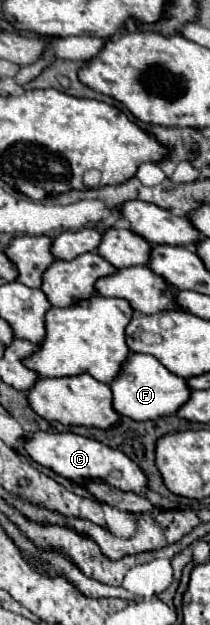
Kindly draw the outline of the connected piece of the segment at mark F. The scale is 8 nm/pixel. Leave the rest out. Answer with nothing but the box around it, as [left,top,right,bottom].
[111,352,191,420]

